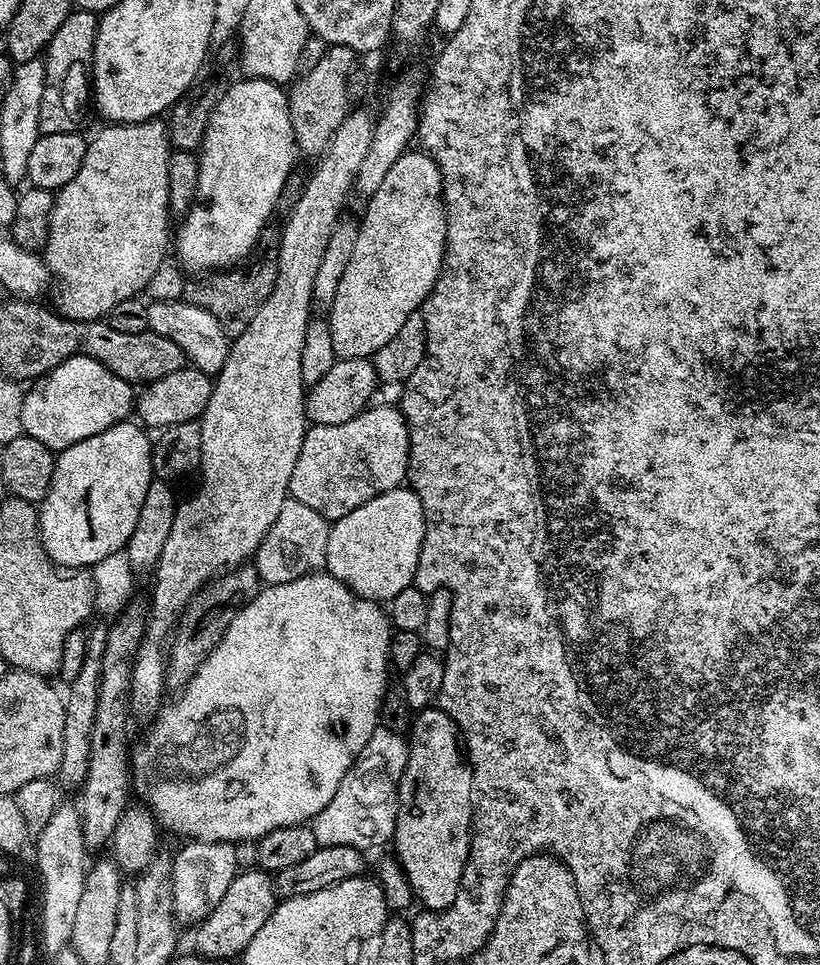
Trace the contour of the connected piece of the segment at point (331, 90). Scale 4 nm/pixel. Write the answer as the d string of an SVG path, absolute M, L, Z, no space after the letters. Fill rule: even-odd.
M341 44L328 46L325 54L319 59L319 63L316 63L308 74L297 75L287 89L290 122L294 126L297 149L303 155L305 152L306 155L312 156L311 158L319 157L320 153L328 149L328 143L334 138L338 126L342 126L342 122L348 117L350 101L347 98L346 84L347 80L354 76L352 67L355 66L356 60L358 60L358 53L350 46L342 46Z

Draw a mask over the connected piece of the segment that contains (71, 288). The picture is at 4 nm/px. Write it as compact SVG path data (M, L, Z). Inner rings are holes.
M163 119L143 120L137 124L113 124L109 123L108 128L104 128L96 137L88 140L86 158L82 158L82 166L78 166L78 174L66 182L55 193L52 201L52 214L50 216L50 230L48 231L48 241L44 244L42 255L44 262L48 266L49 273L58 283L64 287L64 293L60 296L58 311L66 320L98 320L107 317L114 306L123 300L131 300L139 297L147 289L150 278L154 270L163 262L170 252L170 228L168 232L168 158L170 155L170 145L168 142L168 126Z

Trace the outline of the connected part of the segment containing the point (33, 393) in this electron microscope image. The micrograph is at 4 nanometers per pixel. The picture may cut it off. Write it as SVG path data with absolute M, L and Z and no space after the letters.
M75 356L54 366L54 370L39 377L25 391L22 402L23 435L38 438L42 446L59 454L62 449L74 446L74 442L82 442L82 438L94 438L94 434L102 434L102 430L110 426L125 423L133 412L133 385L106 370L102 362L89 356Z

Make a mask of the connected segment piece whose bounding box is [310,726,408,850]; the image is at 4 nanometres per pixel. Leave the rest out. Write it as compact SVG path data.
M378 726L370 734L370 742L354 762L352 769L342 778L342 786L330 798L326 810L310 821L314 838L320 846L354 846L369 850L375 844L388 844L396 833L396 799L400 779L408 761L408 742L392 728Z

